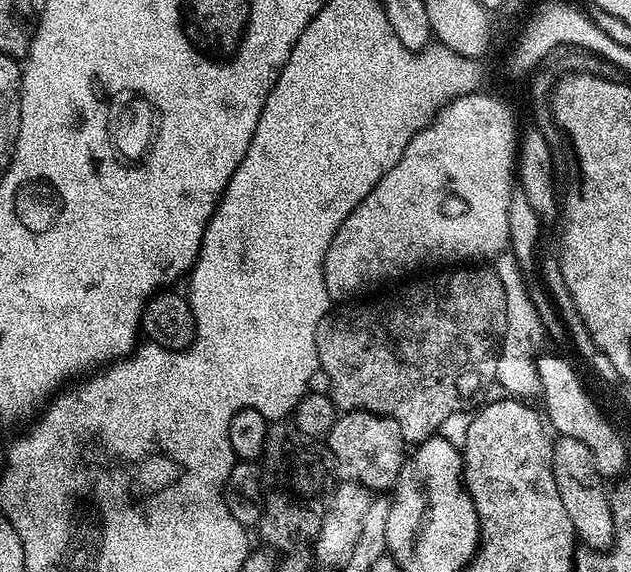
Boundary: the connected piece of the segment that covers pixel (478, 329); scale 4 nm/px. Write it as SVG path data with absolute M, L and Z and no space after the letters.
M449 268L446 274L433 272L430 278L422 282L413 282L378 302L361 302L356 304L341 304L338 308L330 309L328 314L319 320L315 332L315 344L317 345L317 364L320 370L327 376L329 381L329 397L337 405L338 411L366 410L368 414L387 416L399 424L406 443L420 444L434 437L440 431L443 420L455 412L466 409L469 401L484 388L488 382L492 383L497 376L497 351L499 349L499 335L505 331L507 324L507 296L503 292L503 284L499 284L499 276L496 269L489 270L461 270L465 268Z

